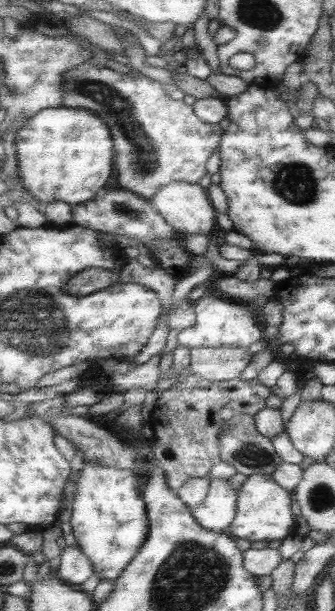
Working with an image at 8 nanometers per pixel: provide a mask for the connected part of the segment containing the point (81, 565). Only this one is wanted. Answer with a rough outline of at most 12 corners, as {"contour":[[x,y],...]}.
{"contour":[[67,546],[55,574],[81,585],[94,567],[78,546]]}

